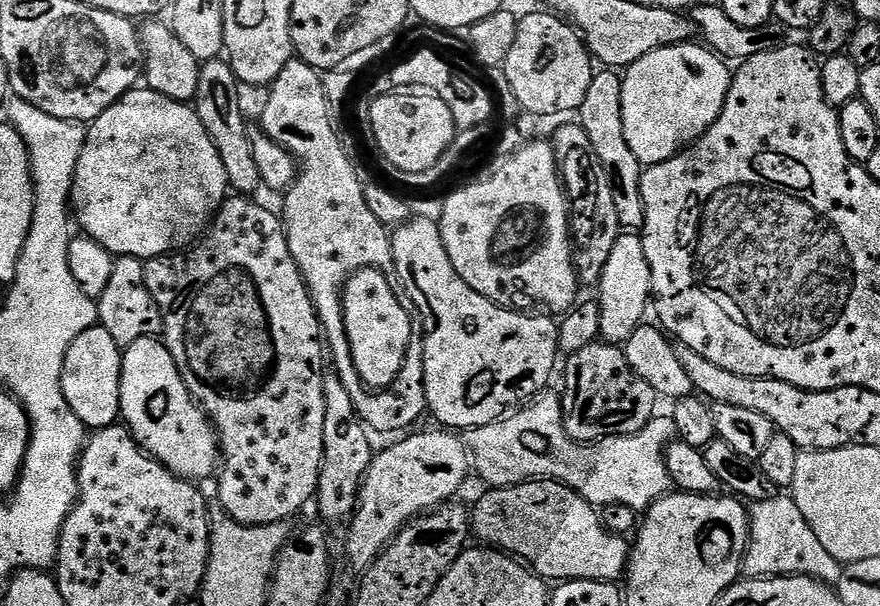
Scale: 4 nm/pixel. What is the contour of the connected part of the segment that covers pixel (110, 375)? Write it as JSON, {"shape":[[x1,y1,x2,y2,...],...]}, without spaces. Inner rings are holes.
{"shape":[[99,324,84,330,70,344,63,364,63,393,70,408,87,429,105,428,119,421,122,356,123,349]]}

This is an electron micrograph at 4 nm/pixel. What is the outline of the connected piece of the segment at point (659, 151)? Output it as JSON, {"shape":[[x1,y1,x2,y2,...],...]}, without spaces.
{"shape":[[689,42,686,44,671,44,665,48,654,50,650,54,646,54,642,58,638,58,638,62,634,62,622,76,622,126,626,126,626,142,630,142,630,150,634,150,634,158,638,158,638,162,642,166,651,166,666,162,670,157,683,152,689,144,697,141,703,136,704,131,720,117,724,109,724,103,728,97,728,91,732,85,733,69,726,63,724,57,717,56,711,48,700,42]]}

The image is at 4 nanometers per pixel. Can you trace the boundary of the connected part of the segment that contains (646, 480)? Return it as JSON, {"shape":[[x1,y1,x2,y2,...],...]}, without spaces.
{"shape":[[545,390,527,406,467,433,466,443,475,475,477,472,488,483,489,489,512,488,515,484,524,484,527,480,547,478,557,484,565,484,567,488,573,488,577,494,594,505,621,504,630,506,637,514,643,513,655,500,661,500,668,495,674,483,668,473,664,452,668,445,677,439,676,424,671,415,653,416,651,422,633,436,607,436,605,440,597,440,595,444,578,444,568,437,564,428,561,393,552,391]]}

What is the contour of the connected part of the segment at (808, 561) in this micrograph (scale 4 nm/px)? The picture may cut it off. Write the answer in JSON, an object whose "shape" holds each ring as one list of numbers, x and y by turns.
{"shape":[[777,494,769,500,758,500,750,508,748,552,744,555,743,571,749,577,761,576,809,576,824,584,836,585,840,581,842,565,818,542,818,534,810,530,802,510,791,495]]}

